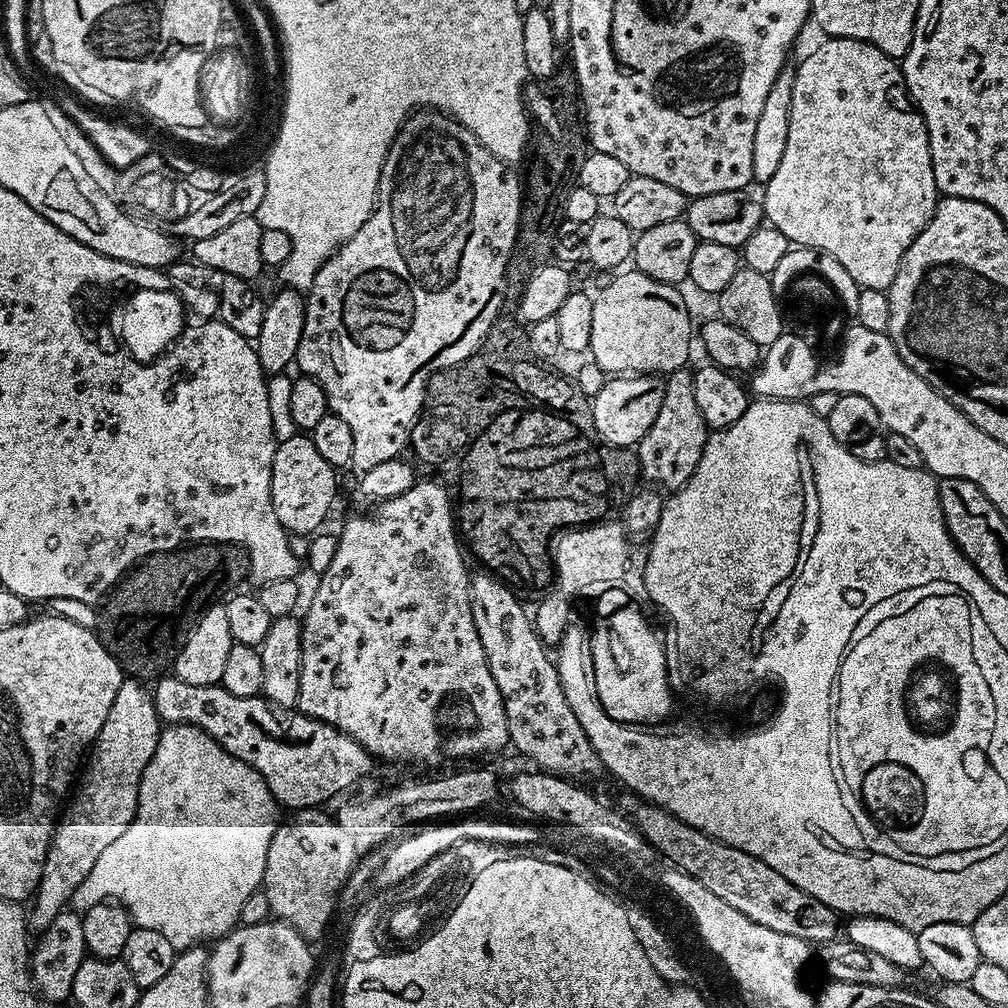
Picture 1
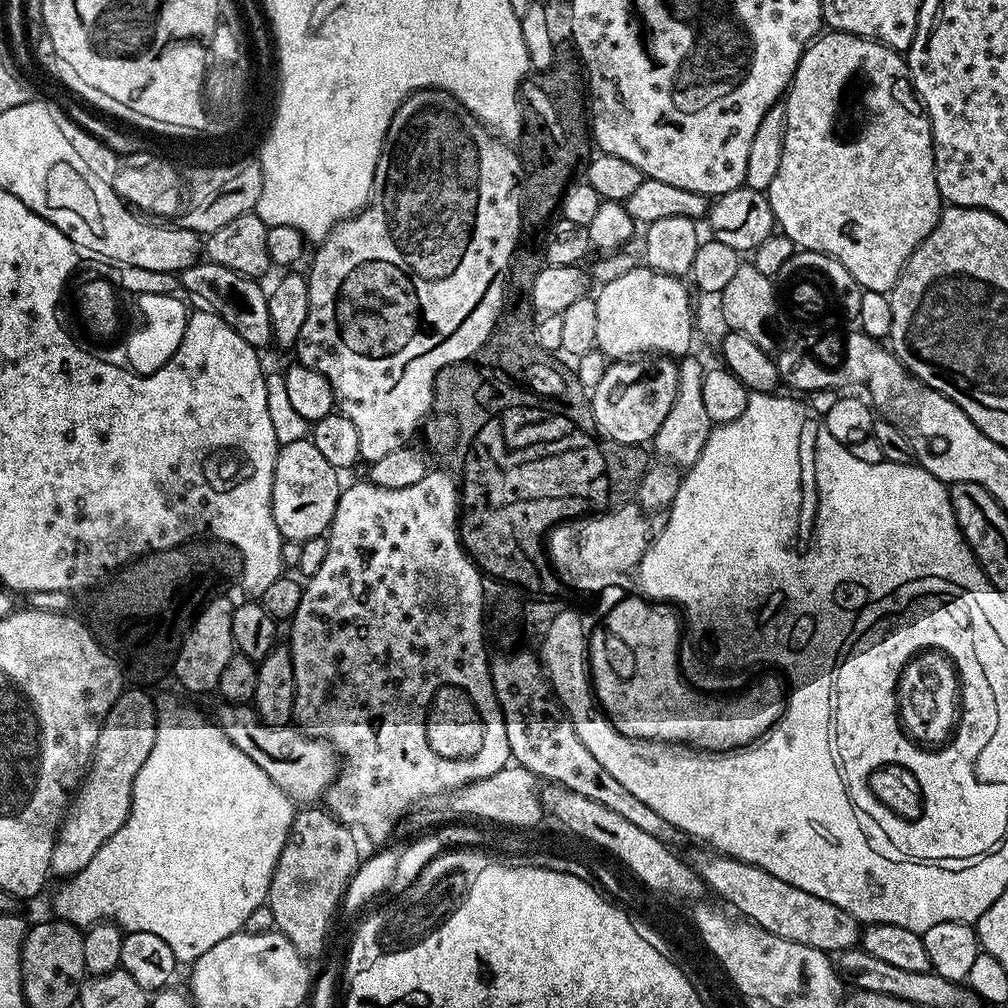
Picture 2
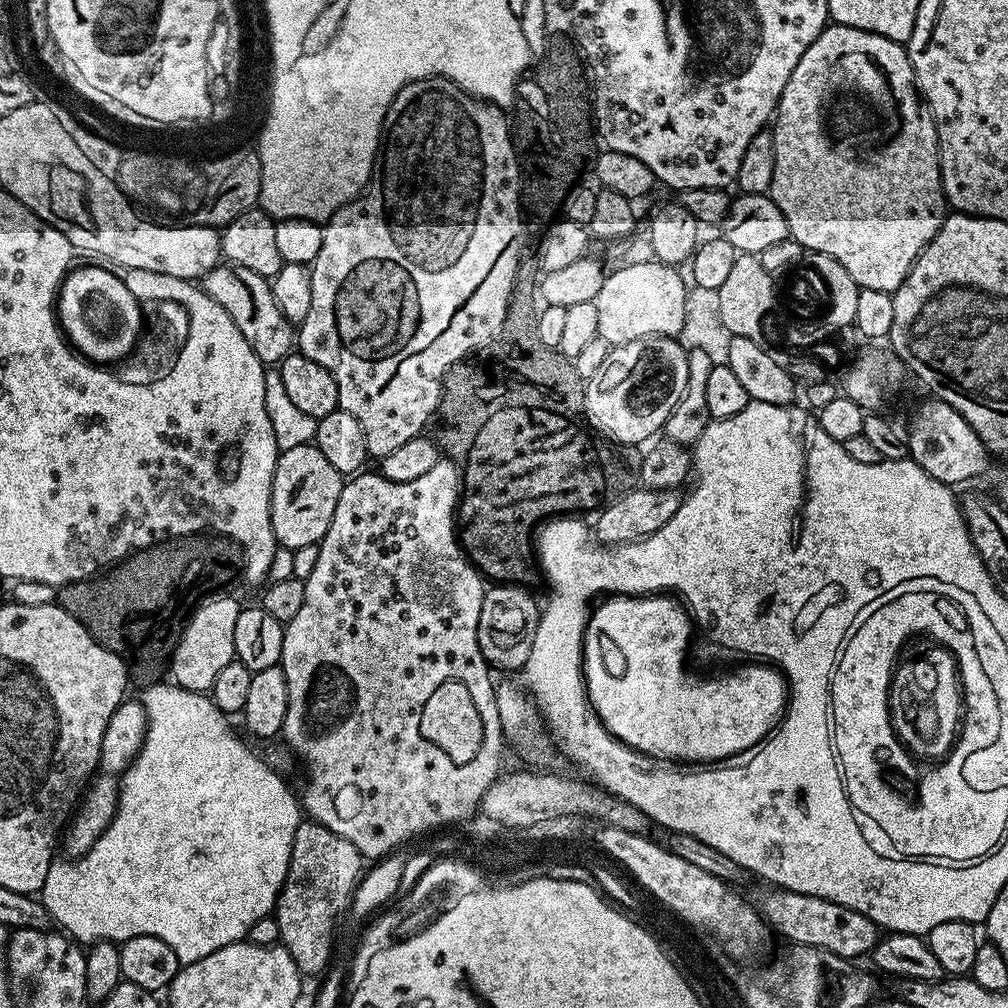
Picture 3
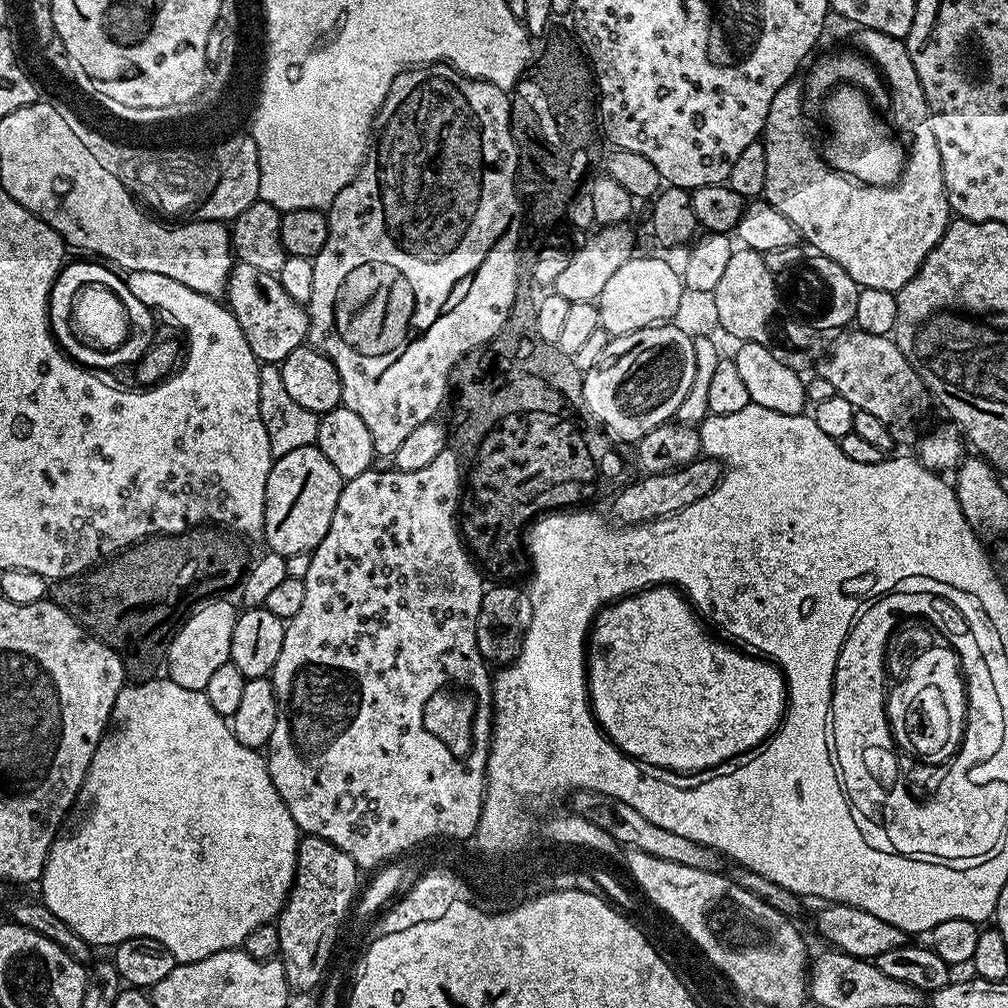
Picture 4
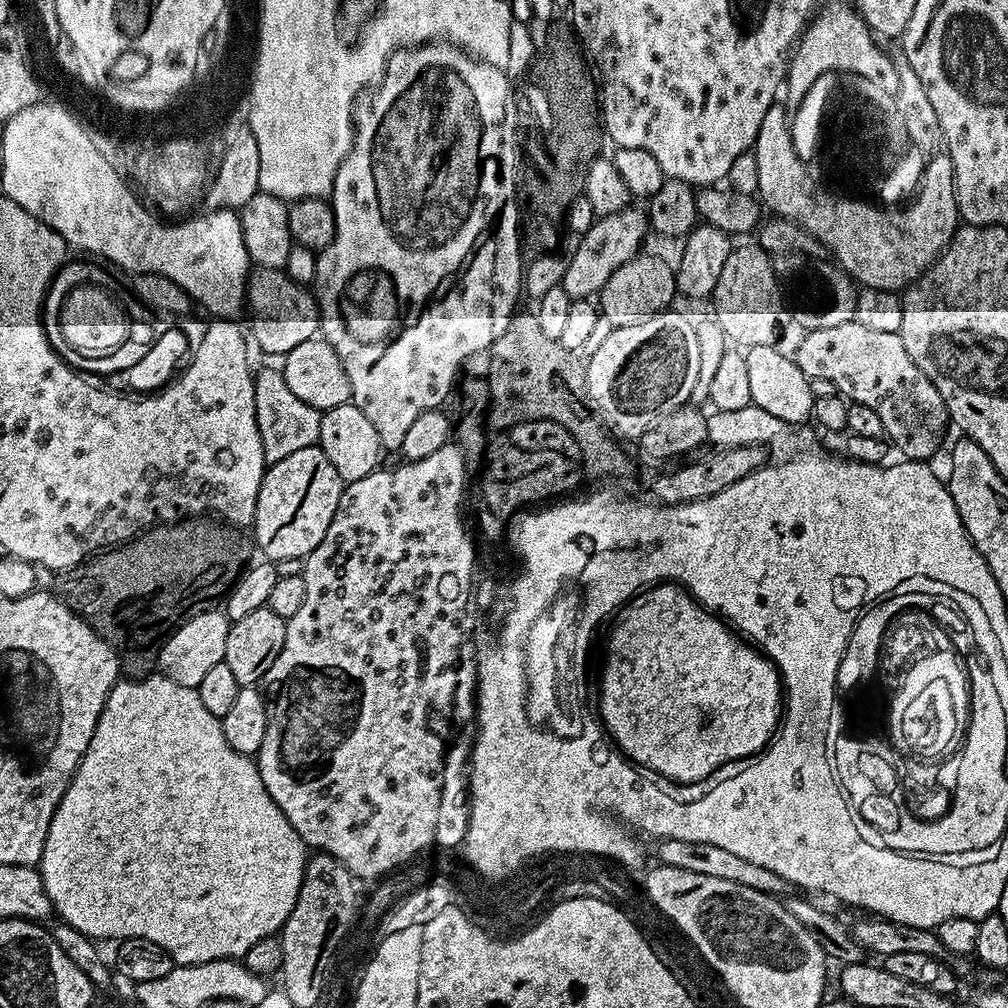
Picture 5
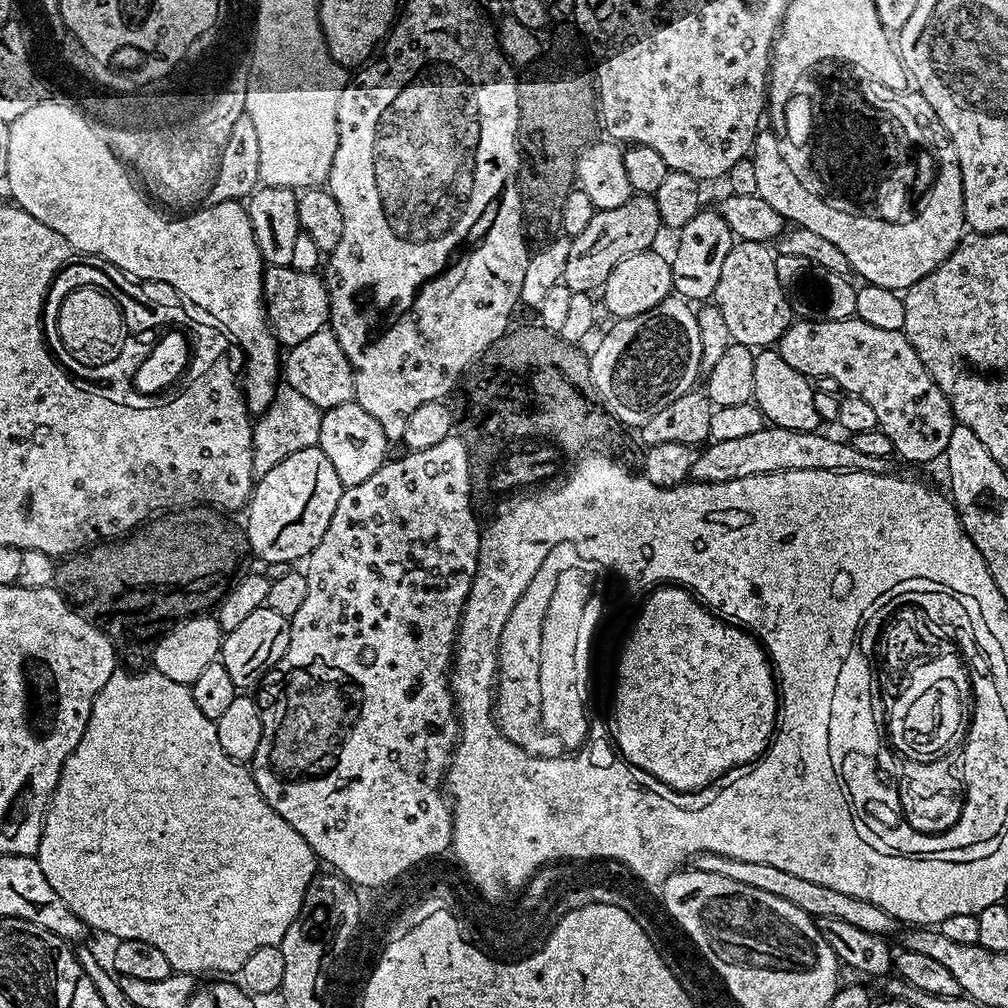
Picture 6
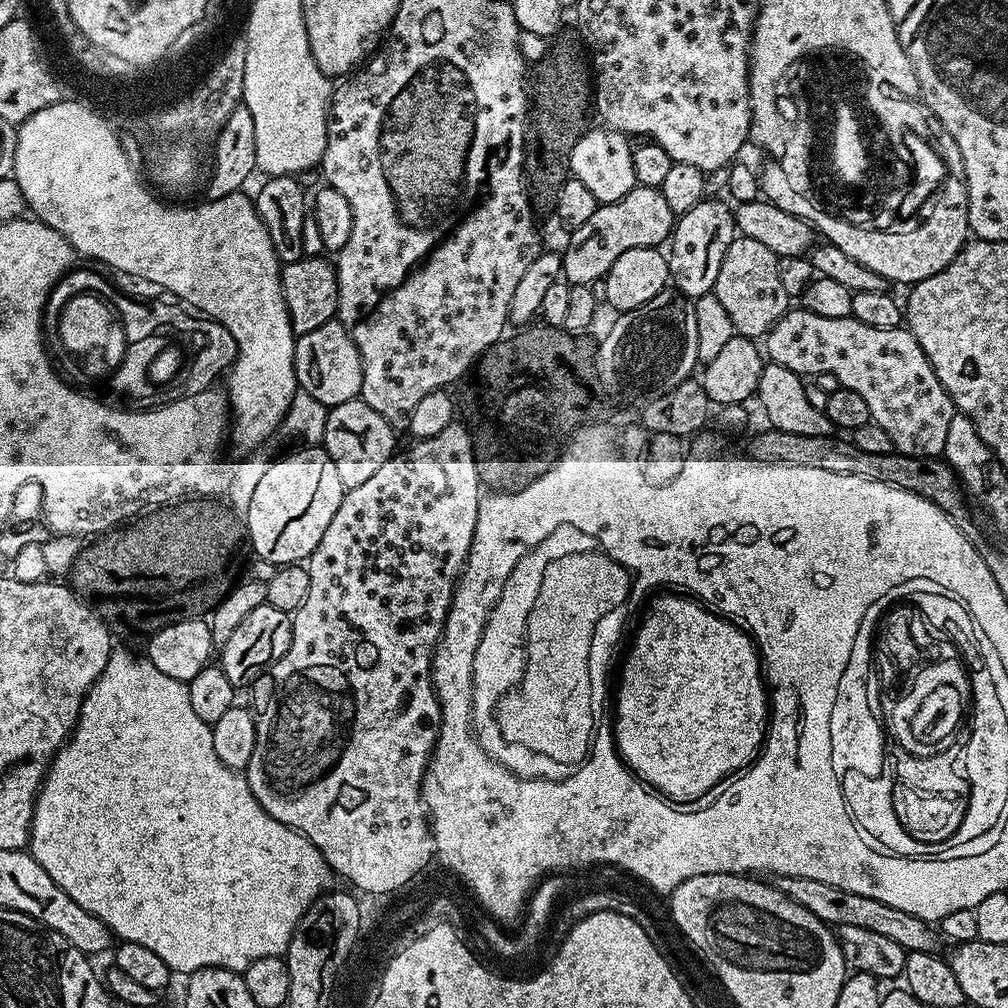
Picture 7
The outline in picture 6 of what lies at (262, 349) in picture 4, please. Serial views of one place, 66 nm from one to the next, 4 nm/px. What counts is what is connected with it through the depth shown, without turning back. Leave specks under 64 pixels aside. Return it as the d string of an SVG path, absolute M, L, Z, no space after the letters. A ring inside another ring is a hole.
M268 266L264 269L264 309L268 311L268 327L281 345L306 342L310 334L318 334L329 323L330 298L323 275L303 272L291 266Z

